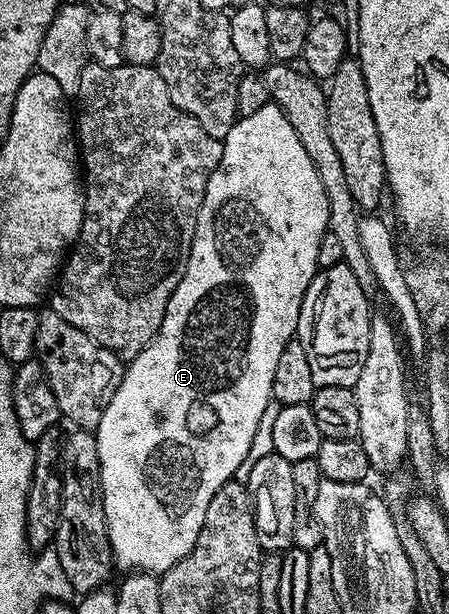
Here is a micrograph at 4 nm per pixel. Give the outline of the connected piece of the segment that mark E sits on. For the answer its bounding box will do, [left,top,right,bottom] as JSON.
[96,103,329,575]

